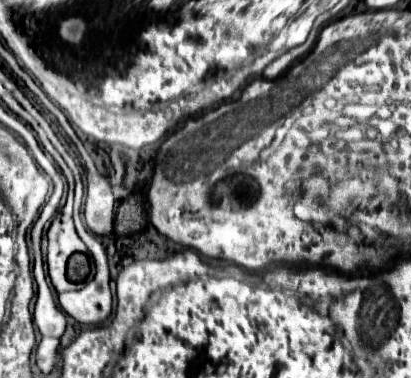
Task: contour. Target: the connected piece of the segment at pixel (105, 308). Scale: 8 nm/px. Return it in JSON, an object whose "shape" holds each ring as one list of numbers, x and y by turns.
{"shape":[[75,220,75,228,95,262,95,278,89,284,85,284,83,290,59,294,59,304,71,318,75,318,81,324,101,324,109,318,113,310,107,254,99,238,91,234,81,220]]}

